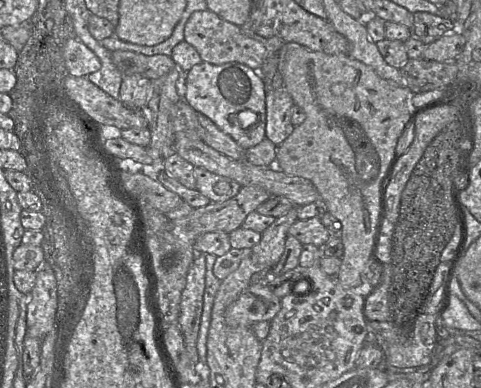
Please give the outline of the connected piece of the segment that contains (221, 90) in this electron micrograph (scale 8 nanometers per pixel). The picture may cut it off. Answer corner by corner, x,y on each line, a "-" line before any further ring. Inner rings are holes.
202,62
186,74
185,100
197,112
208,117
222,132
244,150
259,144
265,136
266,89
258,71
229,62
214,65

